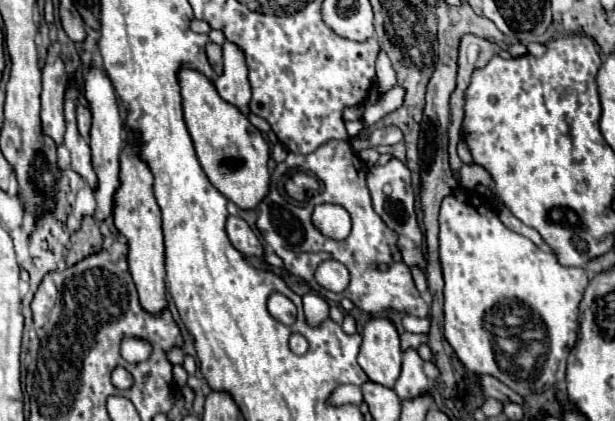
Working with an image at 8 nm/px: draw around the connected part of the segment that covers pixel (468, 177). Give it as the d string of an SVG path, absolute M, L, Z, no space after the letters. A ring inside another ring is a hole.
M475 163L463 165L459 171L461 185L470 191L475 189L476 182L478 182L477 185L482 184L487 187L492 187L493 182L489 182L489 179L491 180L491 176L488 171Z

